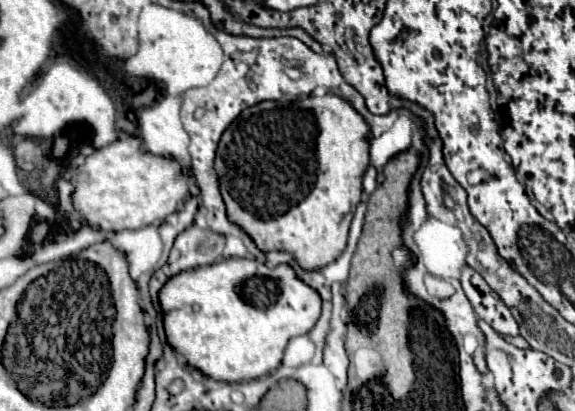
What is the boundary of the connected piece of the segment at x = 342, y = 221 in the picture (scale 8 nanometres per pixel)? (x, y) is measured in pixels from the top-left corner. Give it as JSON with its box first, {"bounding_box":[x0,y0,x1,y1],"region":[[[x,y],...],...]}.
{"bounding_box":[214,92,370,270],"region":[[[332,92],[296,102],[260,102],[246,108],[224,130],[214,160],[226,216],[254,240],[258,250],[290,252],[304,270],[324,268],[346,248],[348,228],[362,196],[362,176],[370,164],[368,150],[364,118]]]}

